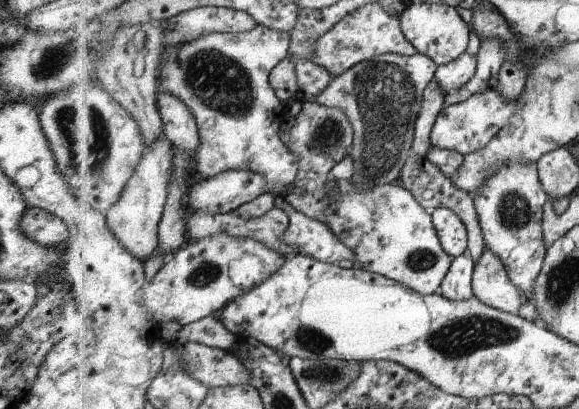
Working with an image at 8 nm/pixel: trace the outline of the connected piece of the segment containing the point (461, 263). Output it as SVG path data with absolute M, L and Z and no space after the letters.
M468 251L453 258L453 264L446 274L439 292L451 300L458 301L467 300L469 297L474 296L473 275L475 268L476 261Z

